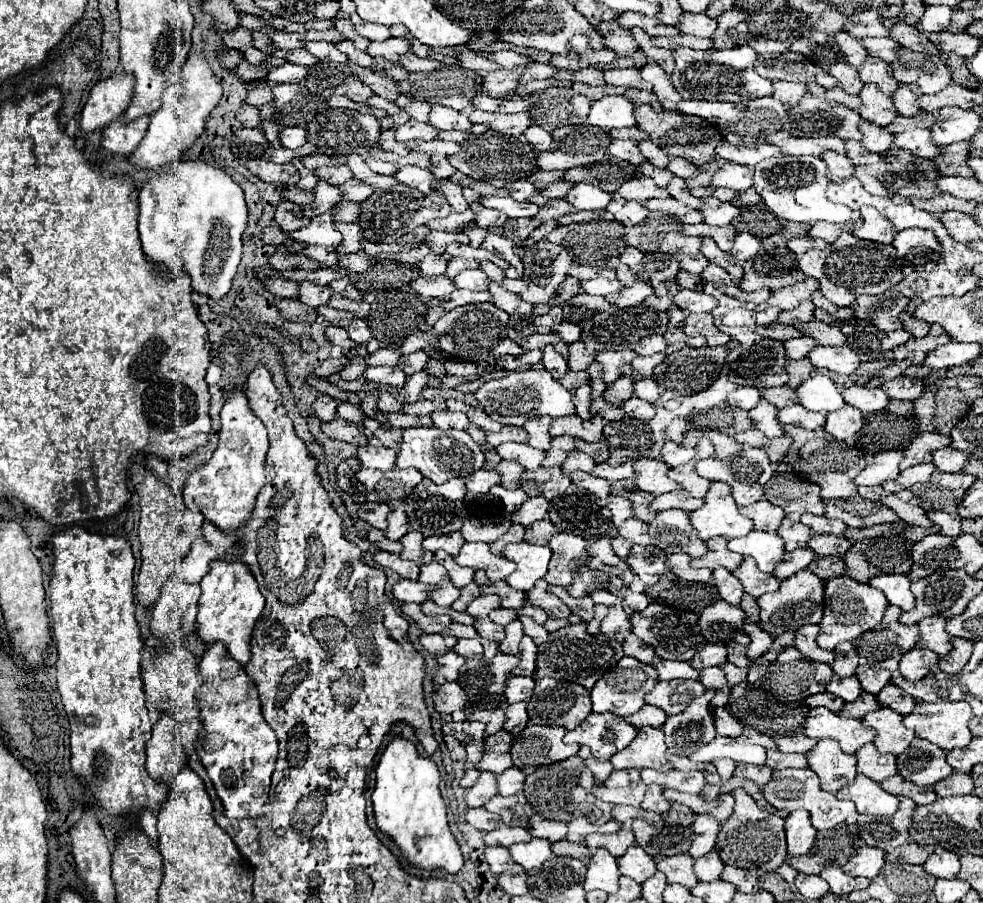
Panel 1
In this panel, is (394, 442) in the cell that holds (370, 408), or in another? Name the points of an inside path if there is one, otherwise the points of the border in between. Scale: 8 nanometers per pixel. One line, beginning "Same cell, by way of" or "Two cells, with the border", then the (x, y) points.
Two cells, with the border (374, 420), (377, 420), (380, 424), (387, 425)

